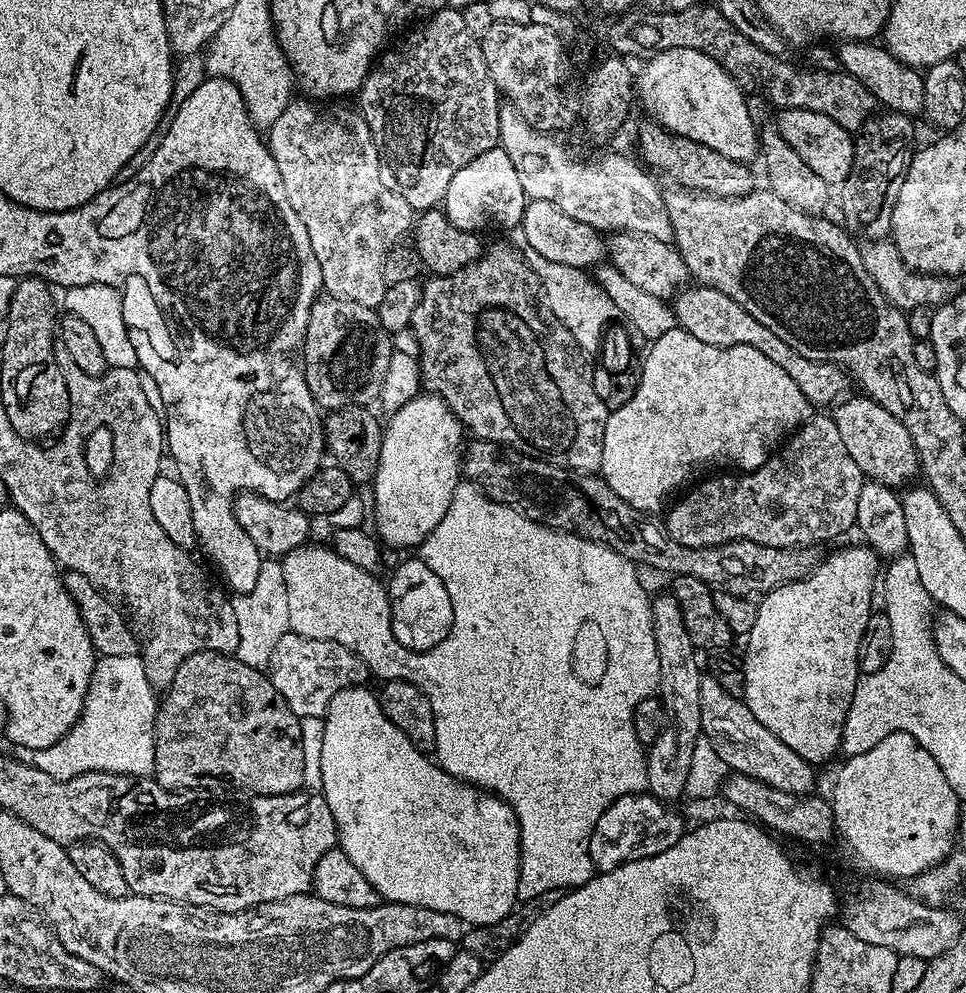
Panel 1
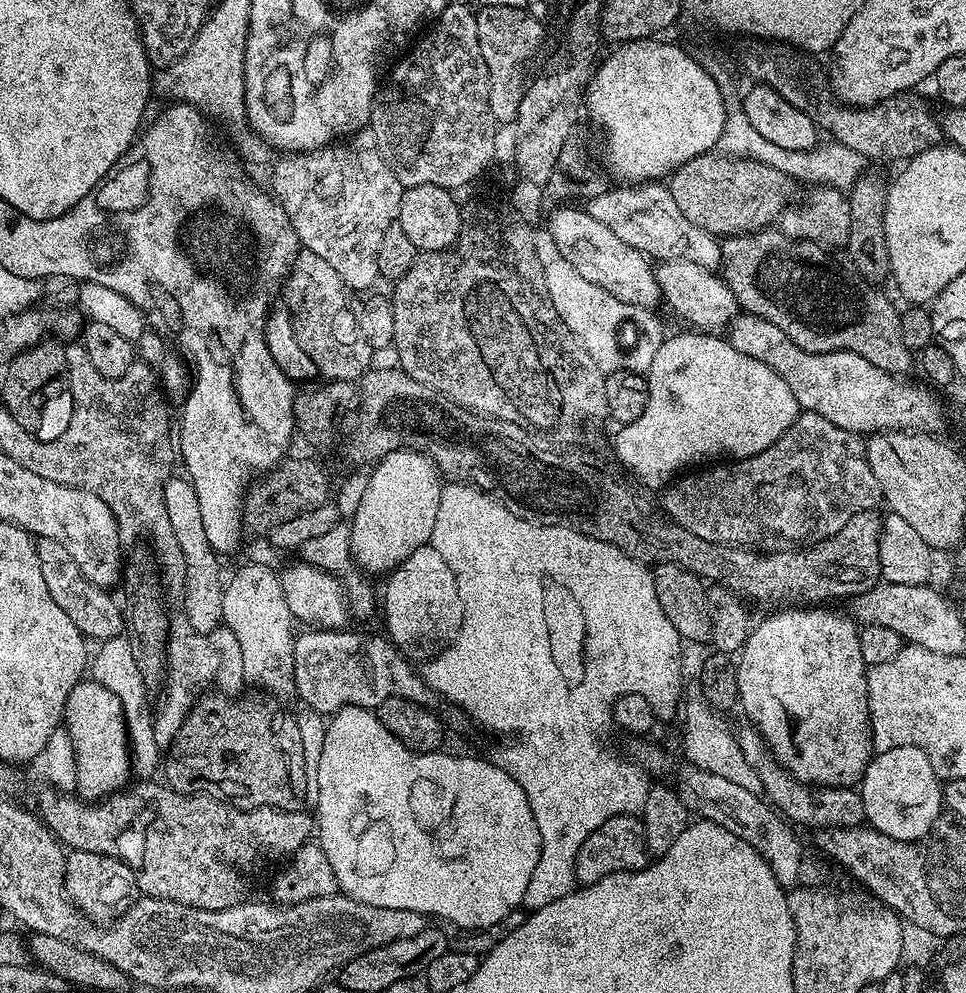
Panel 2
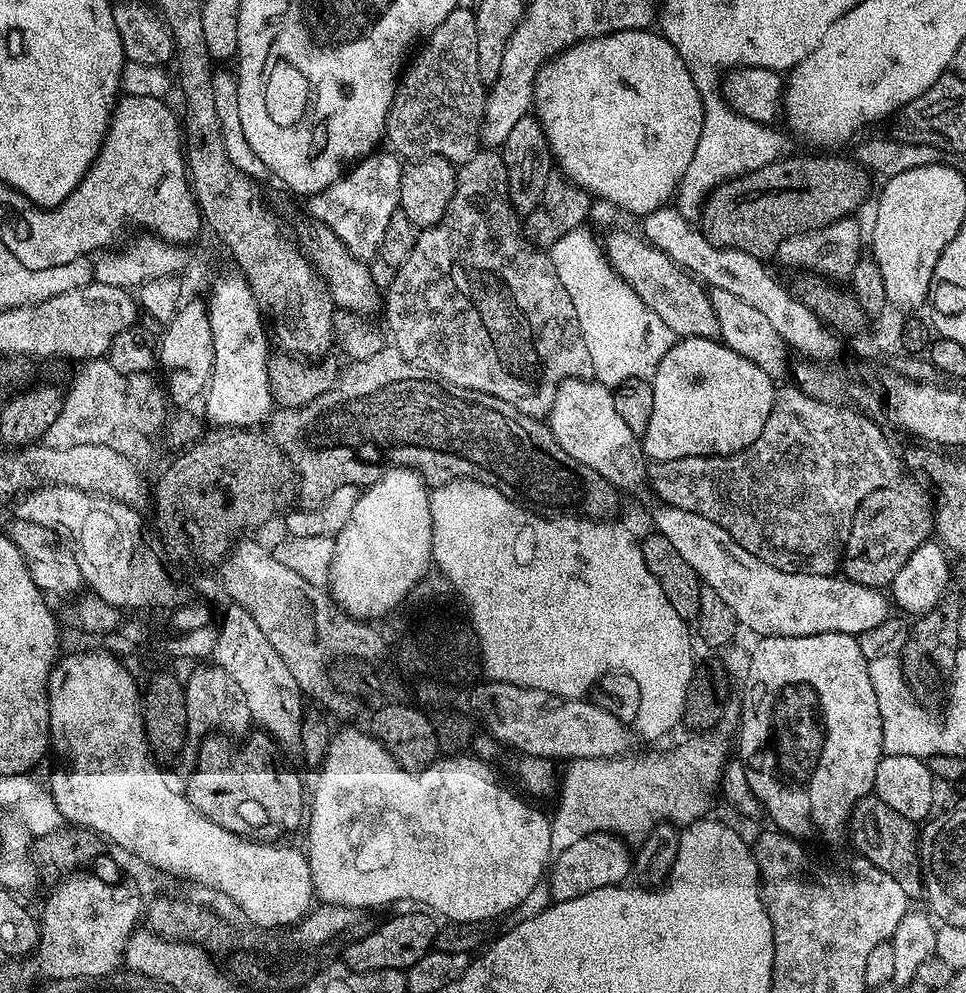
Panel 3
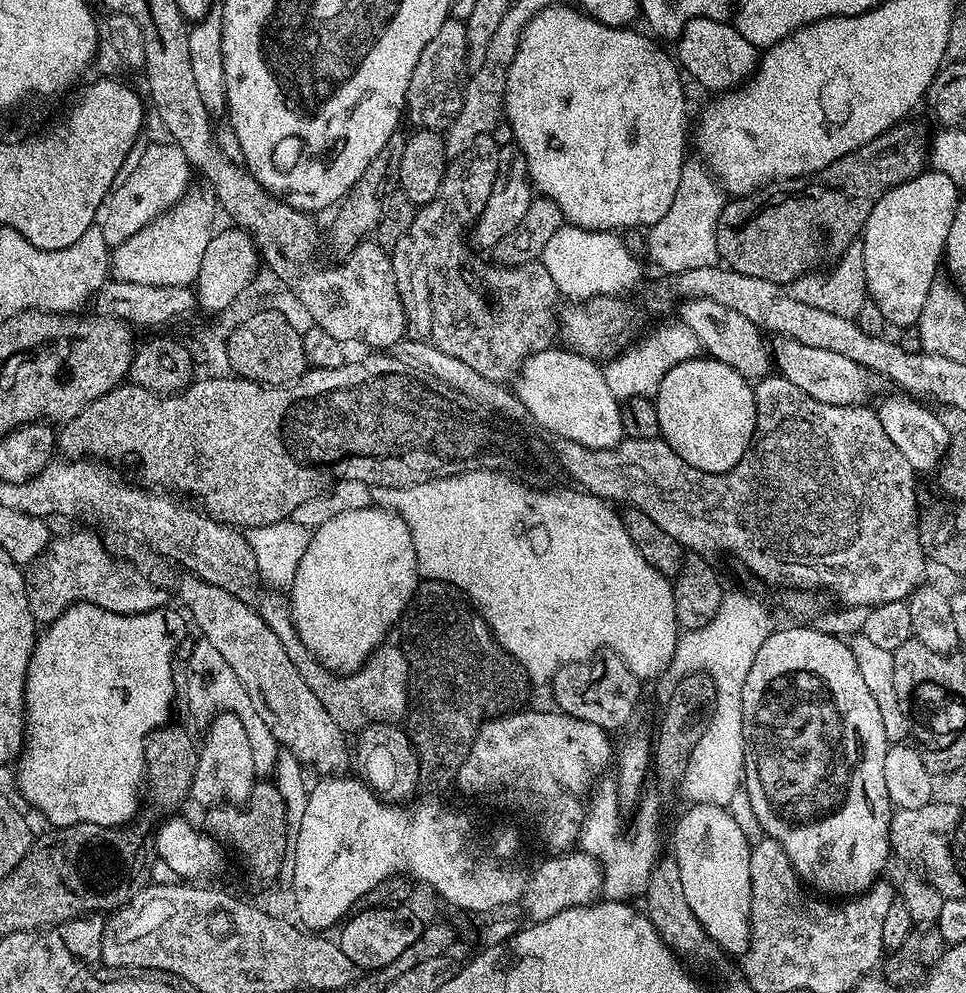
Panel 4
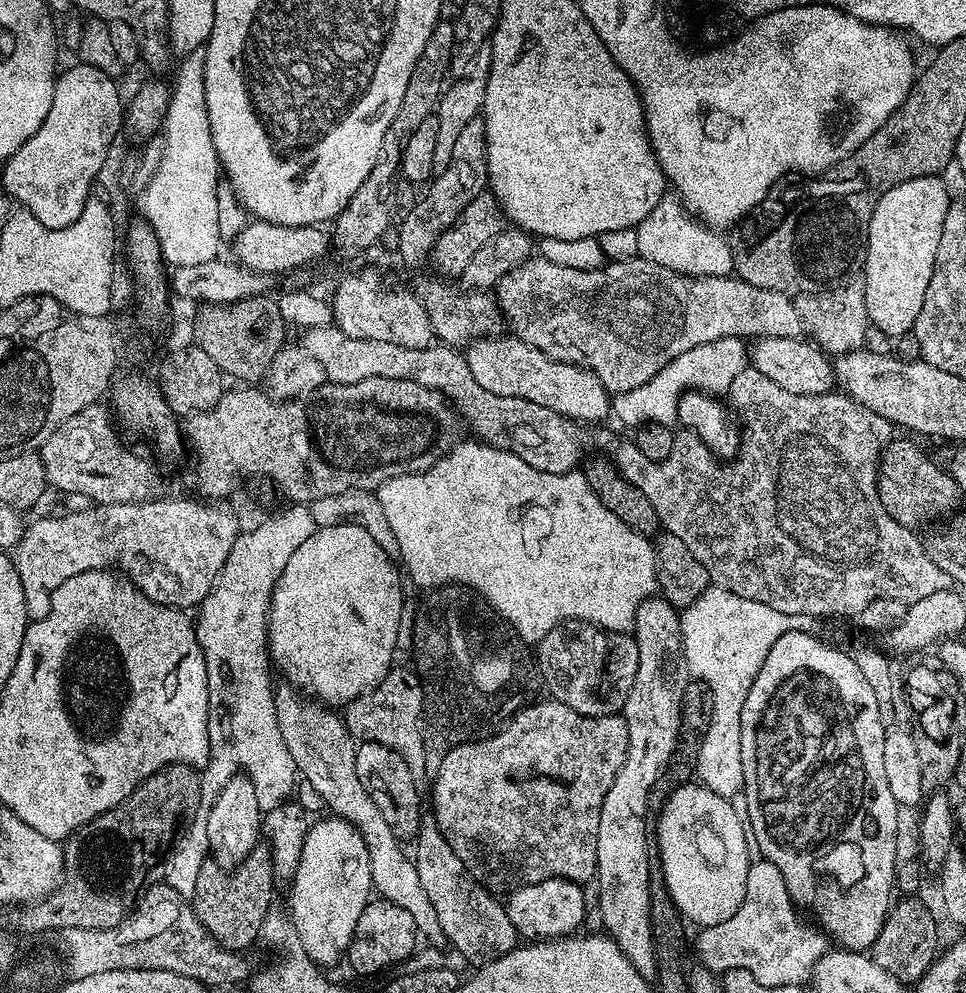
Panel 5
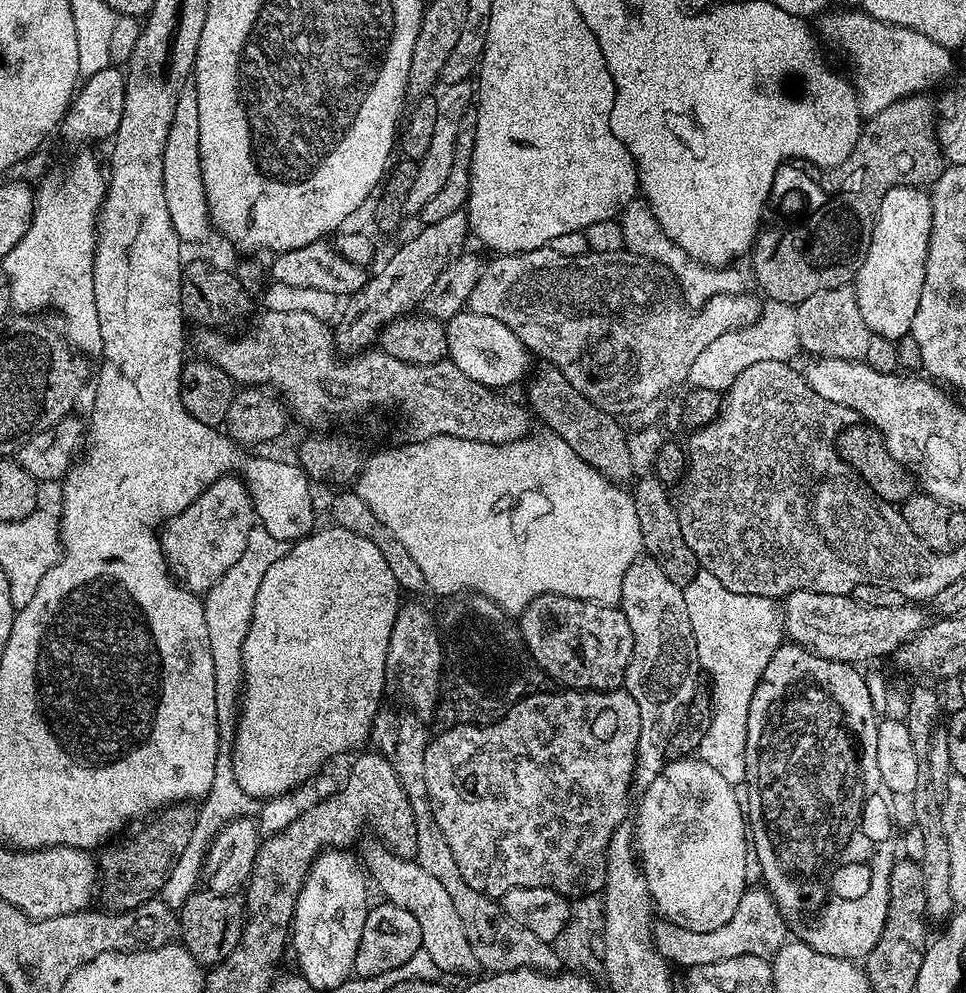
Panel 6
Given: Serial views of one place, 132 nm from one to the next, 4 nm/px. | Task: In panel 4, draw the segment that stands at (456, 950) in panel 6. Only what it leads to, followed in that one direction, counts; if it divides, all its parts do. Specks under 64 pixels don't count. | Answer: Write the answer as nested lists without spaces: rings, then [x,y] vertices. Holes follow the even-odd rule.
[[[184,574],[181,577],[180,600],[188,607],[193,622],[200,627],[199,635],[208,640],[210,646],[214,646],[214,650],[218,650],[218,654],[226,658],[226,662],[230,662],[230,670],[238,674],[238,682],[242,682],[246,694],[250,694],[250,702],[254,702],[254,710],[258,718],[266,722],[270,734],[276,739],[279,747],[292,754],[303,766],[316,764],[321,777],[327,778],[333,774],[343,773],[347,769],[344,767],[348,764],[348,756],[350,760],[349,737],[344,729],[338,726],[338,722],[334,722],[334,718],[326,714],[326,706],[318,702],[314,690],[306,686],[302,674],[298,674],[298,666],[290,662],[290,654],[286,654],[282,642],[278,642],[278,634],[274,634],[274,630],[266,626],[266,622],[255,607],[251,603],[247,604],[247,599],[230,594],[218,585],[191,574]]]

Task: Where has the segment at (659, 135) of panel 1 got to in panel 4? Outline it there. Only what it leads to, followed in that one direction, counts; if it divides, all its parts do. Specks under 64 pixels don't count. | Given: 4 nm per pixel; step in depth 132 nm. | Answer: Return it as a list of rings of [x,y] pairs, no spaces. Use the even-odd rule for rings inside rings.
[[[901,122],[888,132],[883,132],[866,146],[838,158],[821,172],[815,173],[816,184],[808,184],[804,192],[784,196],[777,204],[768,204],[752,216],[752,208],[744,198],[732,198],[725,203],[716,227],[716,241],[720,260],[738,274],[750,278],[766,278],[781,286],[791,285],[792,281],[807,272],[823,269],[839,260],[844,251],[864,231],[864,224],[870,218],[870,210],[889,190],[902,182],[914,179],[926,168],[926,136],[909,122]]]

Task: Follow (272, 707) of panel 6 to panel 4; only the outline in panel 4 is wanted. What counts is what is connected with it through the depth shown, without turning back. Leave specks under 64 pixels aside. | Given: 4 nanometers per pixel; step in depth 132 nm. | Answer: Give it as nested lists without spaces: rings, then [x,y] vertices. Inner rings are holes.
[[[373,506],[362,510],[346,510],[330,522],[322,522],[308,537],[306,554],[298,564],[298,574],[290,589],[292,624],[302,638],[306,650],[331,672],[356,672],[400,622],[408,603],[416,596],[420,570],[416,566],[414,542],[406,522],[395,512]]]

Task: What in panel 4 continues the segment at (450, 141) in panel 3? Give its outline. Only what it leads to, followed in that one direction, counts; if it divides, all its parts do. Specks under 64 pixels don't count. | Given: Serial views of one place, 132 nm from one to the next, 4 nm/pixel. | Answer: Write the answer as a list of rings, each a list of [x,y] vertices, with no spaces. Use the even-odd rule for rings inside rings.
[[[450,18],[426,42],[426,50],[422,50],[422,58],[418,58],[418,66],[414,66],[414,74],[410,74],[407,119],[416,123],[417,129],[447,129],[452,120],[460,113],[464,105],[464,85],[470,75],[468,66],[468,25],[463,19]]]

